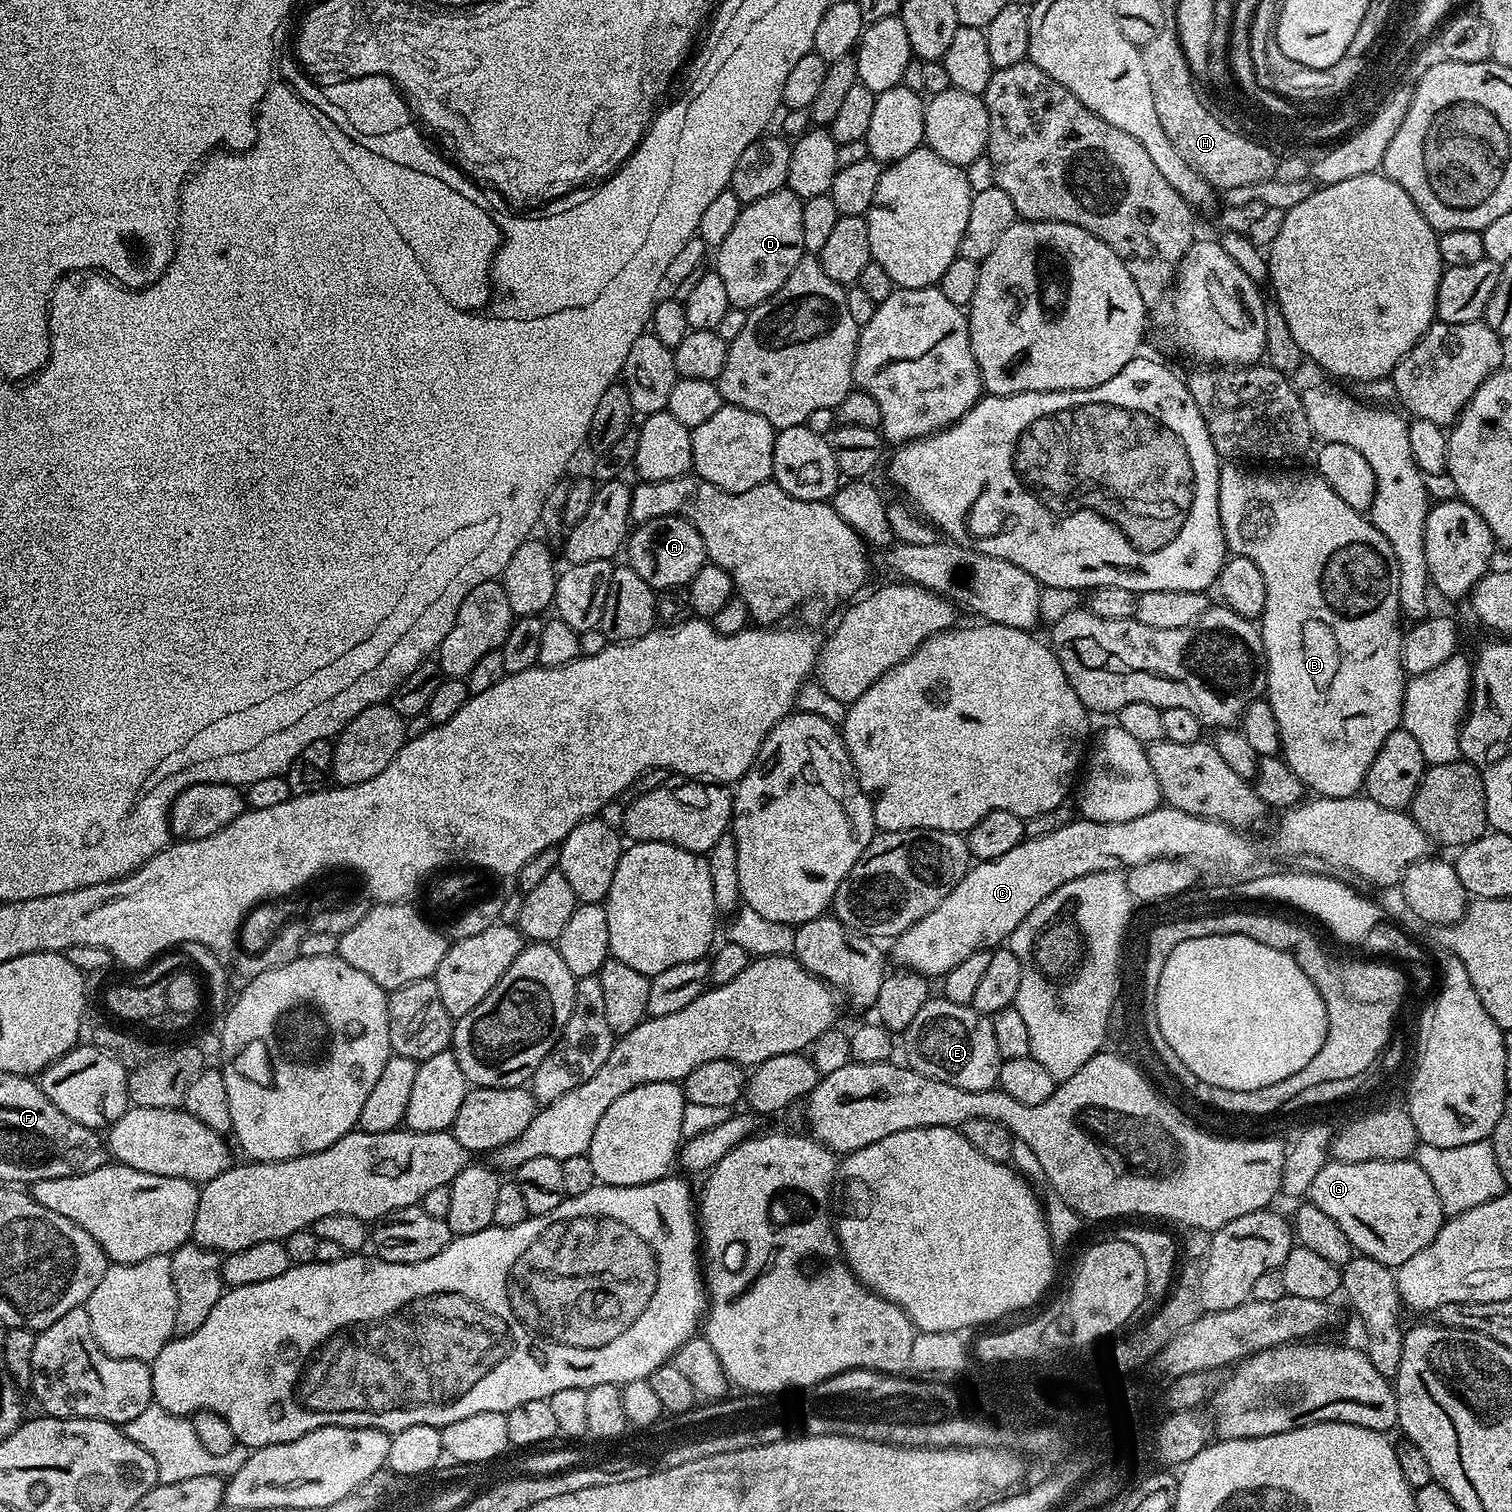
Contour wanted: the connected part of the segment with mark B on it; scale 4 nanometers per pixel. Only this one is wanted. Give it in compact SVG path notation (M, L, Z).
M1224 462L1220 466L1218 486L1218 510L1224 531L1227 551L1233 556L1245 556L1262 570L1266 578L1266 606L1258 621L1260 637L1264 643L1266 661L1266 699L1274 718L1278 718L1280 731L1280 752L1285 764L1298 774L1305 789L1316 796L1346 798L1357 795L1364 787L1364 776L1370 770L1370 762L1382 750L1382 742L1390 738L1395 728L1401 727L1400 715L1404 705L1406 673L1400 661L1402 639L1402 615L1398 594L1398 562L1394 549L1387 538L1372 525L1367 515L1354 511L1315 471L1309 472L1251 472L1251 467L1240 462Z

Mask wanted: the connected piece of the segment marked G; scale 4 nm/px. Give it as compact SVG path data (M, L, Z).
M1415 1159L1407 1160L1375 1160L1374 1162L1354 1162L1347 1164L1341 1160L1332 1160L1318 1170L1312 1183L1310 1202L1318 1206L1329 1218L1338 1222L1342 1234L1350 1238L1353 1249L1361 1256L1374 1258L1374 1262L1382 1262L1387 1268L1397 1269L1406 1258L1414 1258L1418 1250L1426 1250L1430 1242L1444 1225L1445 1215L1442 1202L1438 1202L1438 1194L1430 1183L1426 1170L1416 1164Z

